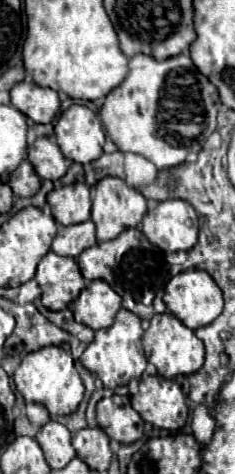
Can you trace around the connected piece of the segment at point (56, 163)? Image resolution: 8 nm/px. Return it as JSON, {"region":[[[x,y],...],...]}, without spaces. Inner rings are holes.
{"region":[[[39,137],[29,147],[29,159],[27,161],[35,167],[35,171],[37,171],[37,175],[41,179],[57,181],[67,171],[67,165],[65,165],[65,159],[63,159],[61,149],[49,137]]]}

